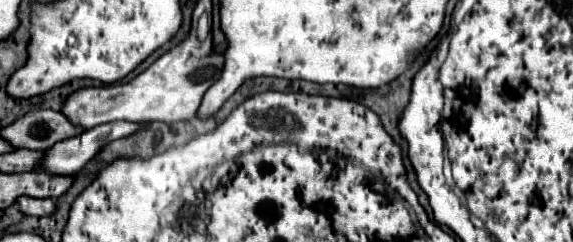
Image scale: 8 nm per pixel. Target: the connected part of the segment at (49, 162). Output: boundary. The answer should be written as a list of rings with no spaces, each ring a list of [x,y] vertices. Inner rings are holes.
[[[109,122],[85,130],[75,138],[67,138],[65,142],[57,142],[53,148],[45,152],[43,170],[53,174],[77,174],[103,146],[113,140],[121,140],[137,130],[147,128],[149,122]]]

